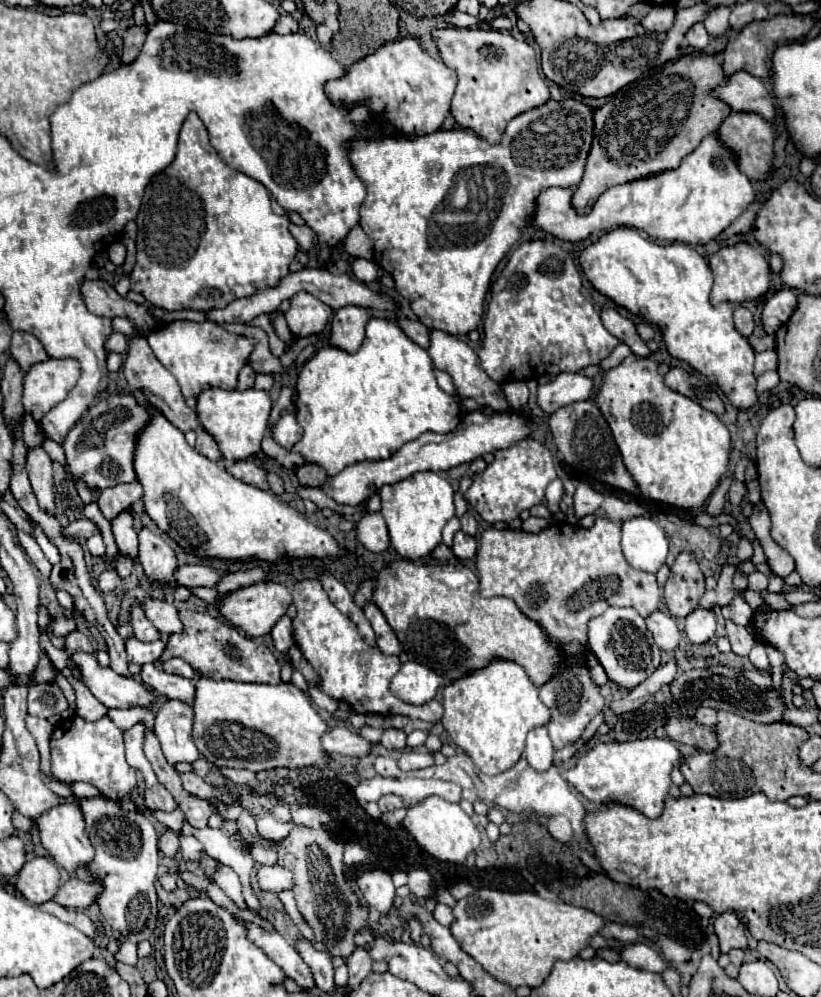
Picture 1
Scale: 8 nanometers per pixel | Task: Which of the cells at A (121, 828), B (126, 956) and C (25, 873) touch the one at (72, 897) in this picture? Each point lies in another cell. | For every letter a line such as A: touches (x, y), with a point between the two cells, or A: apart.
A: touches (99, 888)
B: apart
C: touches (56, 890)

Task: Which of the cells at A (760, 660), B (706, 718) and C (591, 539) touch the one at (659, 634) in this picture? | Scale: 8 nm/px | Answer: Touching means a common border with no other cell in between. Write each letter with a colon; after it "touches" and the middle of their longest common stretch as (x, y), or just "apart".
A: apart
B: apart
C: touches (652, 612)

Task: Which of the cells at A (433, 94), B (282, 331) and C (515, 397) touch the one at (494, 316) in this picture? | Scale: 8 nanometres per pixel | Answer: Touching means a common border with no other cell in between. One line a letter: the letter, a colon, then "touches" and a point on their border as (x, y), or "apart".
A: apart
B: apart
C: touches (512, 380)

